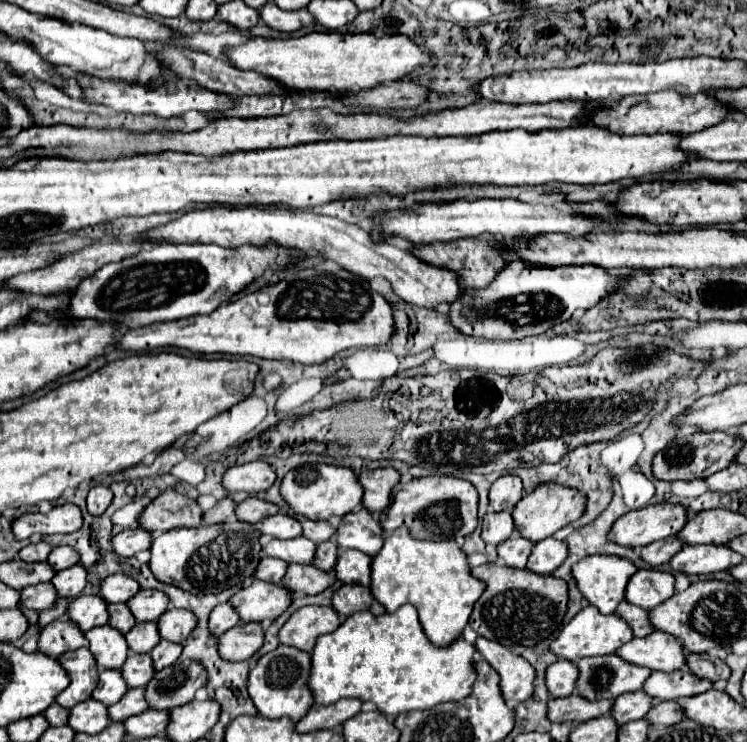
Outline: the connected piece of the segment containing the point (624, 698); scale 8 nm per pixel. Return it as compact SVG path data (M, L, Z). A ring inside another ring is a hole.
M637 690L637 692L627 692L621 694L619 698L615 698L615 706L613 706L613 718L617 720L617 724L625 724L625 722L633 722L633 720L641 720L645 718L645 714L653 708L653 698L645 692L645 690Z

